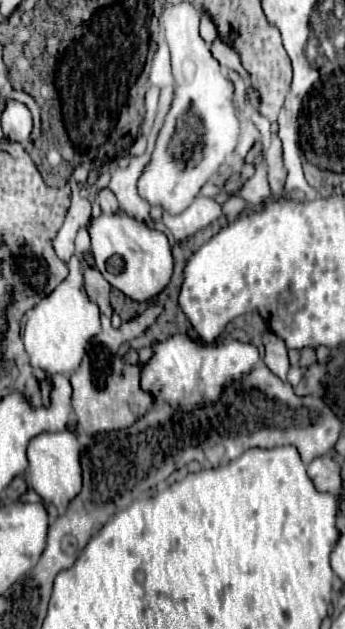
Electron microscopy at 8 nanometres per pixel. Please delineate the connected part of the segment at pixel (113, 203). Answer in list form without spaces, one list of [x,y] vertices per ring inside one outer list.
[[[101,188],[101,190],[99,190],[97,202],[99,202],[101,210],[107,212],[107,214],[113,214],[113,212],[119,210],[119,202],[117,202],[115,194],[111,194],[111,190],[107,190],[107,188]]]

